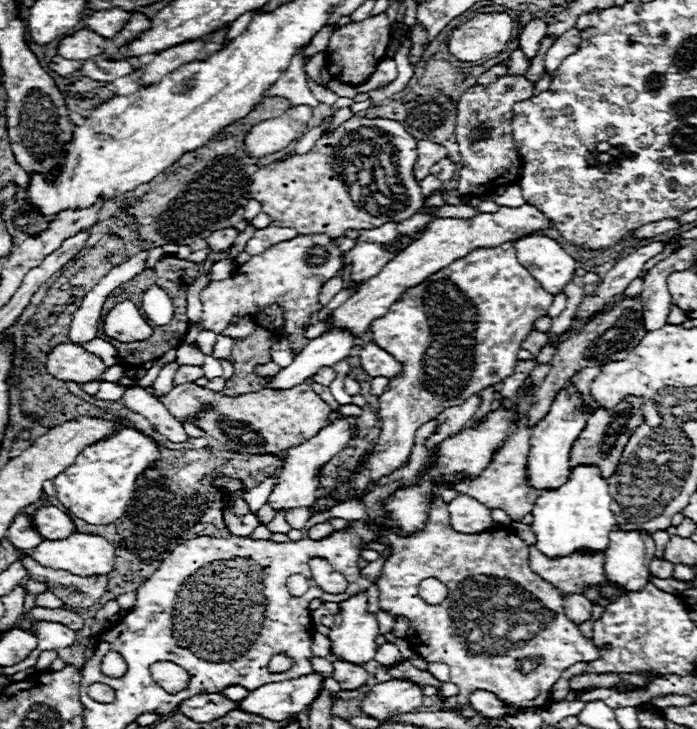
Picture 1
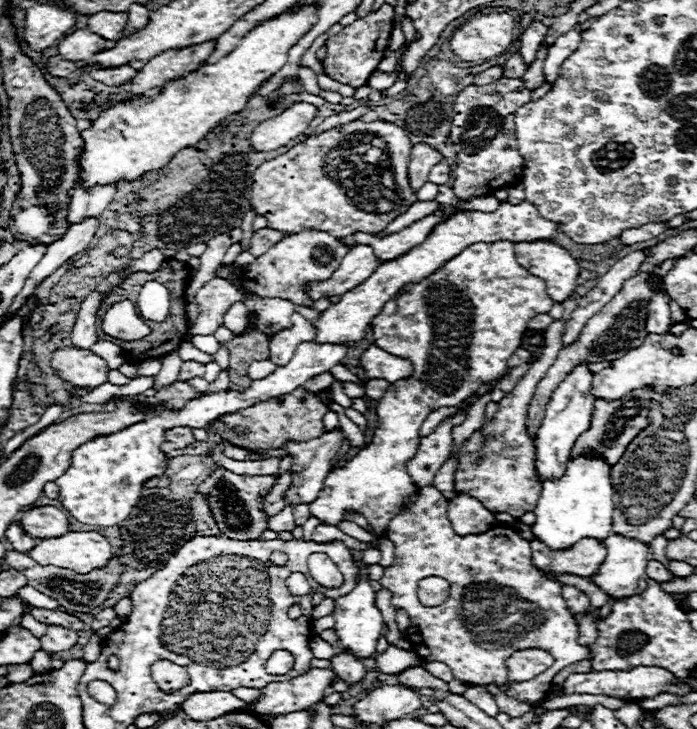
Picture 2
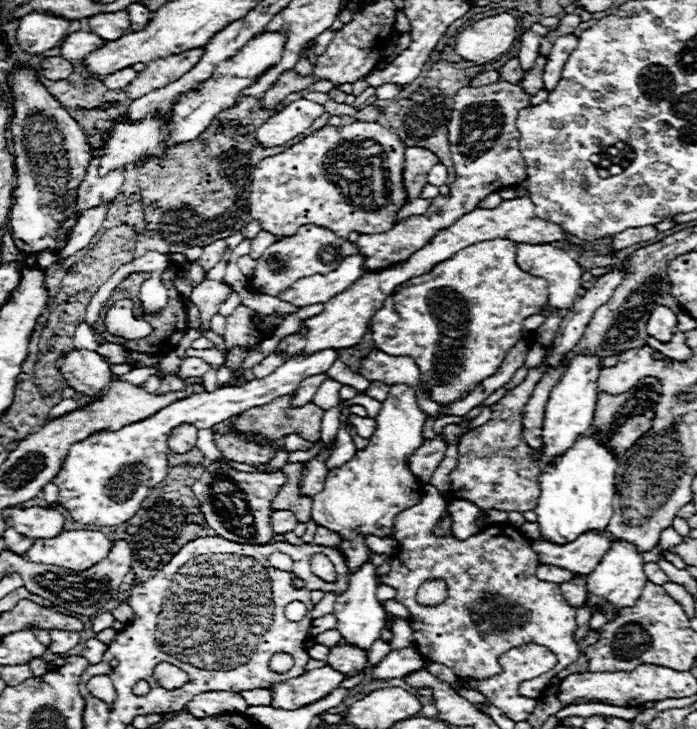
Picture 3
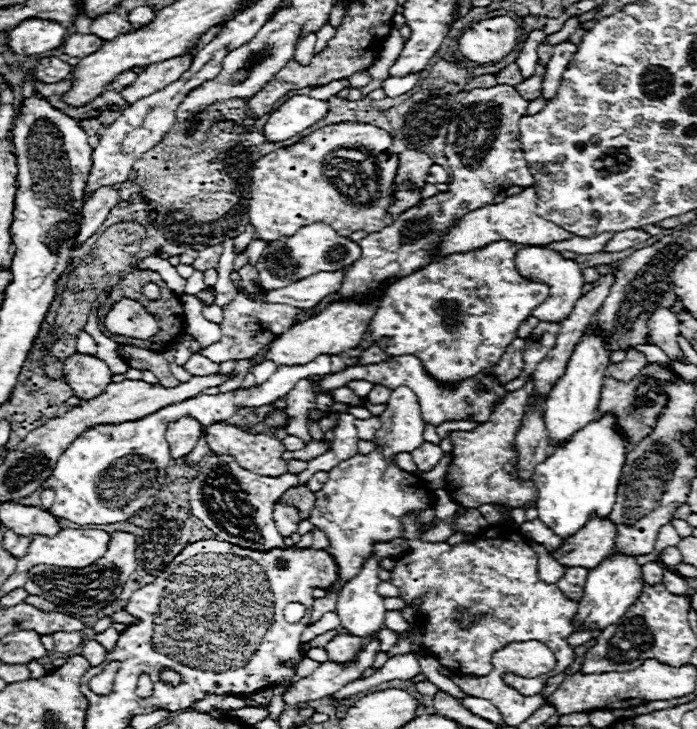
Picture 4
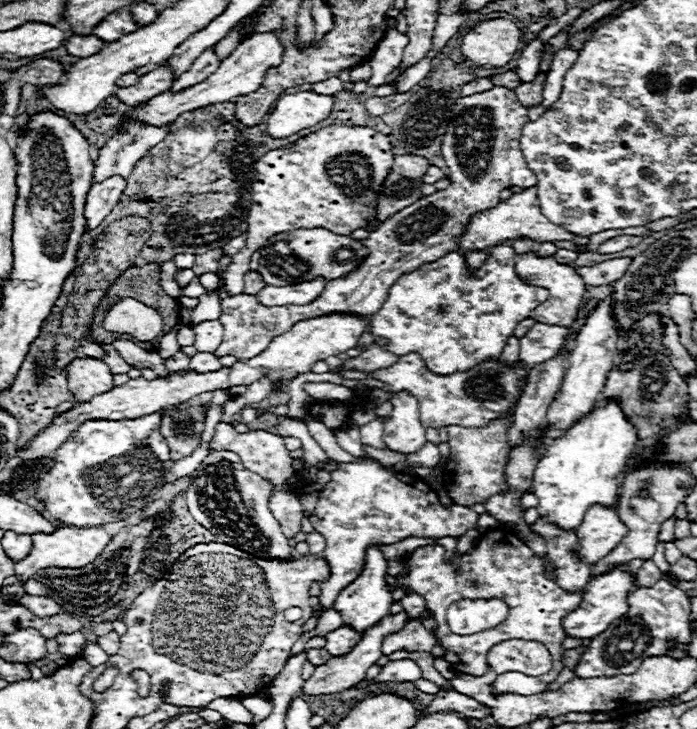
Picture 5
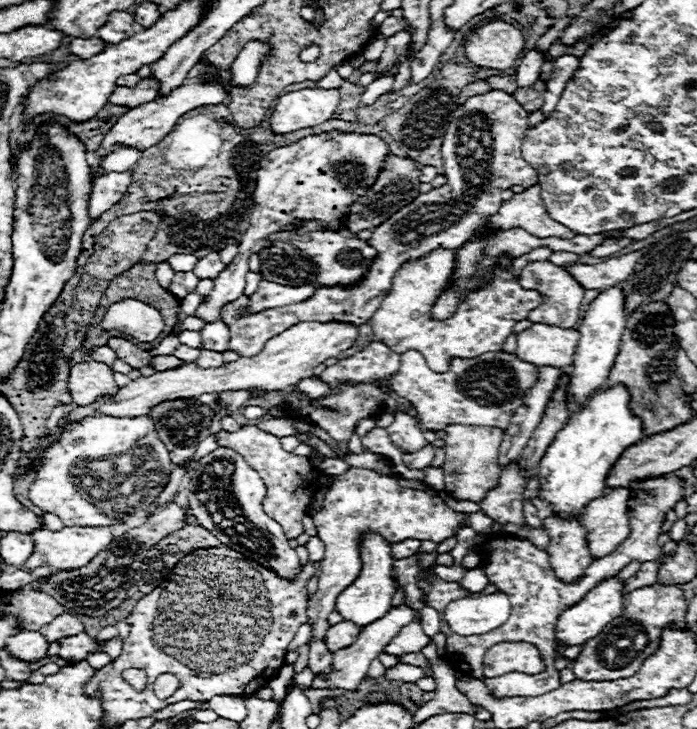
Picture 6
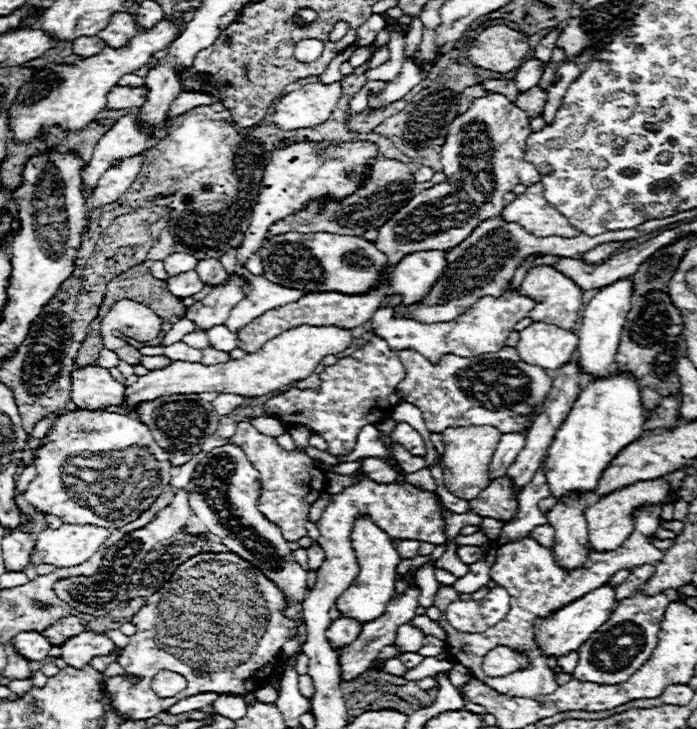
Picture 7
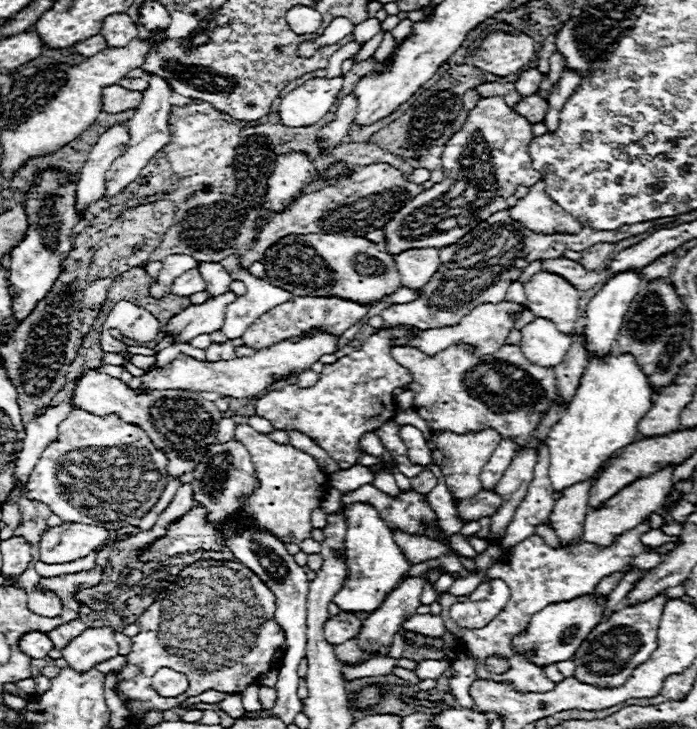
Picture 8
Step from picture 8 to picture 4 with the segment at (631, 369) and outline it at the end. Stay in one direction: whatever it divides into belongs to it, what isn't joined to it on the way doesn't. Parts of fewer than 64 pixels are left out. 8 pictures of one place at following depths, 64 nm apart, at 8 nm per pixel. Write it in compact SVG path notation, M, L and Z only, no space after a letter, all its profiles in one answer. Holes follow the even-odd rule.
M604 416L598 418L594 422L590 422L586 428L578 430L568 444L564 446L556 446L554 452L536 466L534 470L534 484L538 488L538 518L550 526L550 530L554 530L554 534L558 534L560 538L572 538L590 518L590 514L598 514L600 518L608 518L616 500L616 488L618 488L618 478L622 472L622 464L624 464L624 454L628 448L628 442L622 440L618 434L614 434L612 430L614 426L614 418L612 416Z

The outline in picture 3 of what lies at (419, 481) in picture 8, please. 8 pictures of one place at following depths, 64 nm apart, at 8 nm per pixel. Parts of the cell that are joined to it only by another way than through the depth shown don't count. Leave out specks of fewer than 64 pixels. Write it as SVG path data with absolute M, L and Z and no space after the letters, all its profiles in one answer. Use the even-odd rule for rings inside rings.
M350 414L350 422L354 424L356 432L362 436L362 438L370 438L376 430L376 420L374 418L362 418L362 416L356 416L356 414Z

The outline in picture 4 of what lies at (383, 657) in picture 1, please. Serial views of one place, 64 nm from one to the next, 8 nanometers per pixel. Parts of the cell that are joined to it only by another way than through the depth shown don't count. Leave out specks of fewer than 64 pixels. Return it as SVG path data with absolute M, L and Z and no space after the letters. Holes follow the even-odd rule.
M408 652L408 654L388 658L388 662L382 668L378 668L372 676L368 676L364 680L358 680L358 684L354 688L358 692L362 692L362 690L368 690L382 682L390 682L390 680L412 680L418 672L420 672L418 658L412 652Z

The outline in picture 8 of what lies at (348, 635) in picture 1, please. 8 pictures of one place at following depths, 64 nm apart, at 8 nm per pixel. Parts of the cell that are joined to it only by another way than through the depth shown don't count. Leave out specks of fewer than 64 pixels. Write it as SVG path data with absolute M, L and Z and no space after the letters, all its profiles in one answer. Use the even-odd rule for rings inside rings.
M352 504L346 510L348 518L348 532L346 532L346 556L348 556L348 580L344 588L334 596L334 604L338 604L344 612L354 614L372 614L382 606L386 594L396 588L402 574L406 574L412 564L404 558L400 548L394 544L392 530L384 524L378 512L368 504Z

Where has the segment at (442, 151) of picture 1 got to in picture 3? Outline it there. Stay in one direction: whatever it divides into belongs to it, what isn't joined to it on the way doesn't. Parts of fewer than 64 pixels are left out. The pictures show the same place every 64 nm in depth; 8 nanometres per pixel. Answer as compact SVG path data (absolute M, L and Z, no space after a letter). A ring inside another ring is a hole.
M412 146L406 148L406 162L404 162L404 186L408 192L408 200L420 196L424 184L428 184L428 172L434 164L438 164L438 156L432 154L428 148Z

